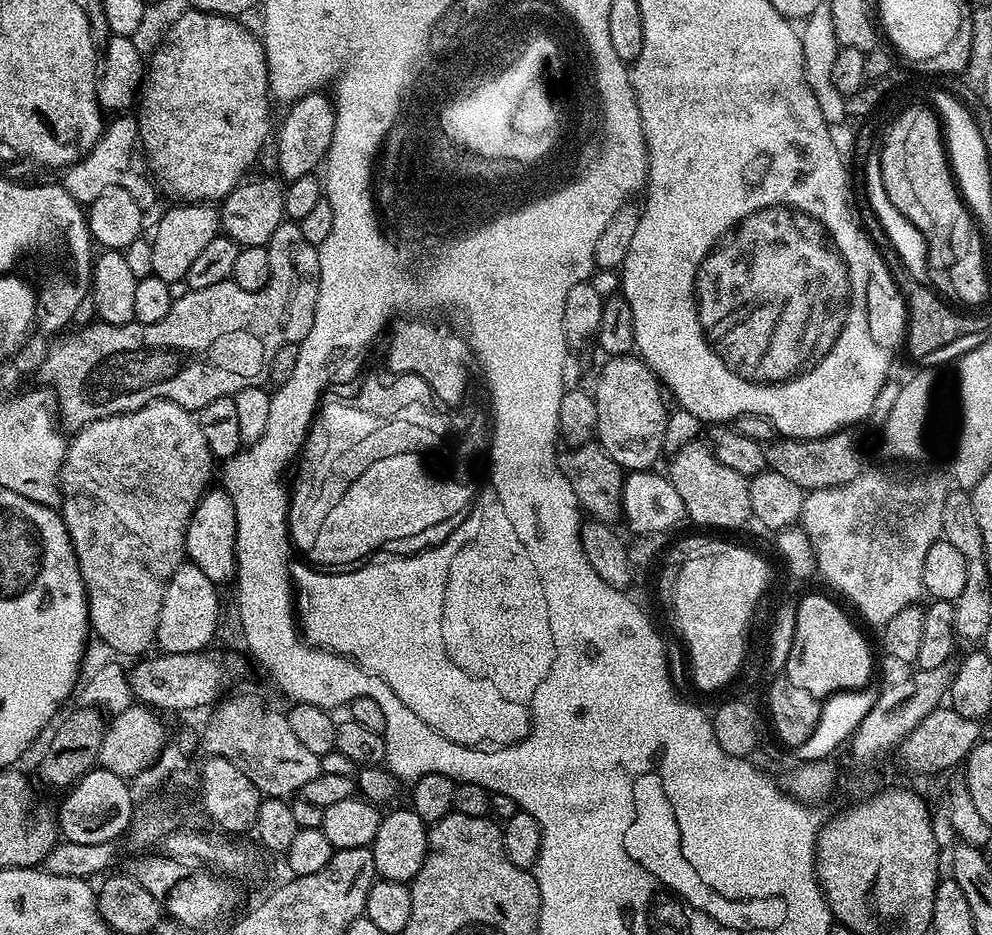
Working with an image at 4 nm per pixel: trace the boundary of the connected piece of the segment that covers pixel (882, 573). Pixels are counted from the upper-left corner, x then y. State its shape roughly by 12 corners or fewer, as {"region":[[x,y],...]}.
{"region":[[938,473],[804,497],[816,572],[872,624],[922,596]]}

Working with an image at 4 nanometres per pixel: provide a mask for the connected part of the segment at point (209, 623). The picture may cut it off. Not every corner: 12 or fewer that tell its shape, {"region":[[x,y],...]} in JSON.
{"region":[[191,562],[166,586],[155,643],[203,652],[220,624],[218,585]]}

